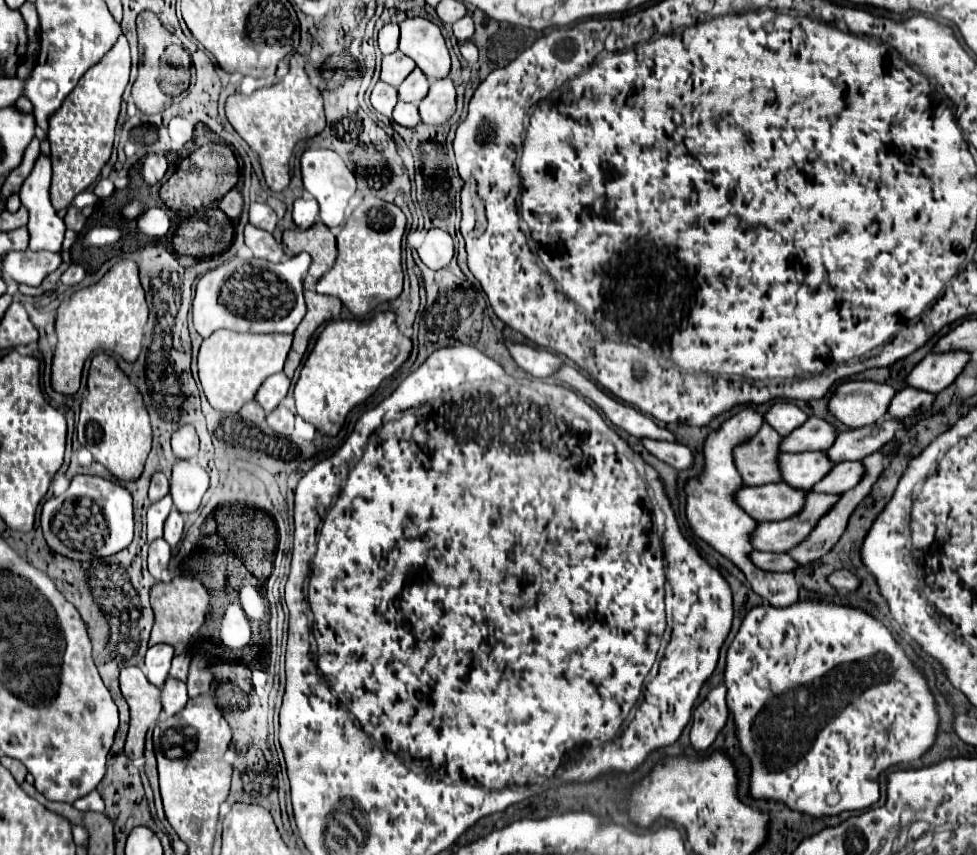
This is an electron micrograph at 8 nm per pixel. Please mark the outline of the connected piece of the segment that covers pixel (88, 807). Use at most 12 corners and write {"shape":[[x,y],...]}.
{"shape":[[97,791],[75,801],[79,811],[103,813],[103,799]]}

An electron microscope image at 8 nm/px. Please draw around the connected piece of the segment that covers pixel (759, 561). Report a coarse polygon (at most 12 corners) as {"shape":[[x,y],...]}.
{"shape":[[753,551],[763,571],[793,571],[797,563],[787,553]]}

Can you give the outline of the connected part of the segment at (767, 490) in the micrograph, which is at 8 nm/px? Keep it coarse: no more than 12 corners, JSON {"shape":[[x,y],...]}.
{"shape":[[787,483],[741,487],[735,503],[755,521],[799,513],[805,491]]}

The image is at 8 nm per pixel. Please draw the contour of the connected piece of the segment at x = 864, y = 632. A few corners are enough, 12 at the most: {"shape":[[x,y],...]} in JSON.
{"shape":[[753,607],[727,651],[751,795],[879,801],[937,735],[861,609]]}

